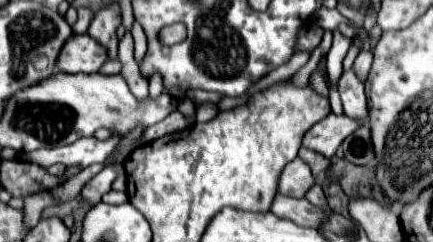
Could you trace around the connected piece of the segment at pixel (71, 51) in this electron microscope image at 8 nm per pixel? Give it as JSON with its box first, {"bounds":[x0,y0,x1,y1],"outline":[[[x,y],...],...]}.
{"bounds":[59,34,107,72],"outline":[[[73,34],[59,52],[59,72],[99,72],[105,64],[107,52],[89,34]]]}

